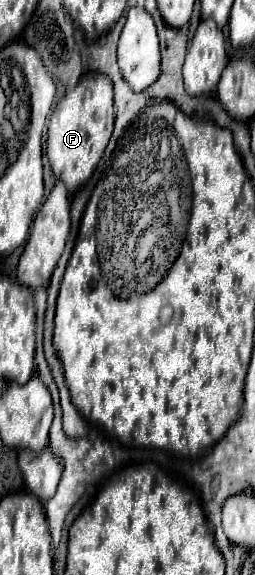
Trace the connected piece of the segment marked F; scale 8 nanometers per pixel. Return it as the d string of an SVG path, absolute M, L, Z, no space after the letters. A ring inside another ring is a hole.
M88 73L78 81L72 91L68 91L60 99L60 103L52 111L46 139L46 155L56 179L60 179L68 187L70 195L76 193L92 177L96 165L104 155L114 125L112 97L114 93L110 79L102 73Z

